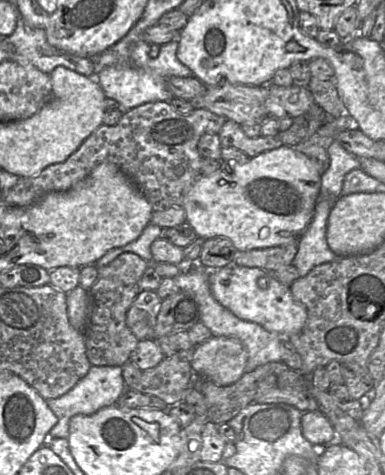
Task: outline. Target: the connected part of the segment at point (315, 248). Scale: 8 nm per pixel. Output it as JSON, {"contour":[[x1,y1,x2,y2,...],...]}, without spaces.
{"contour":[[313,216,306,231,299,239,298,251,292,265,297,268,300,278,305,277,316,266,340,258,328,246,327,223,323,220,322,227,317,229,317,218]]}

